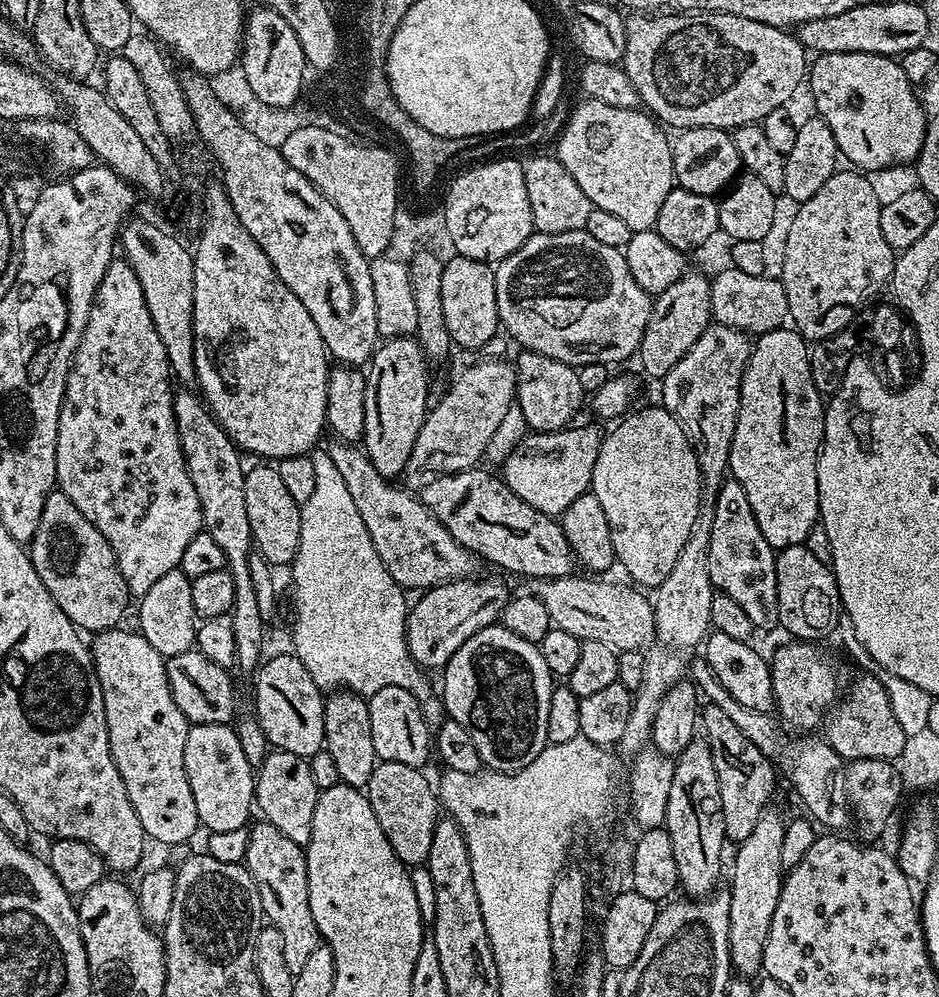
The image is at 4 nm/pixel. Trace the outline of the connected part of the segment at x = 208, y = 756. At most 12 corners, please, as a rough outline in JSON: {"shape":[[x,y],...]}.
{"shape":[[193,724],[186,778],[208,832],[254,812],[256,774],[235,727]]}

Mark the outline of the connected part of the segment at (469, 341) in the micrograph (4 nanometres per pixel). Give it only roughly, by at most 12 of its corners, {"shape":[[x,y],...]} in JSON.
{"shape":[[453,255],[442,314],[453,345],[484,348],[501,327],[491,263]]}

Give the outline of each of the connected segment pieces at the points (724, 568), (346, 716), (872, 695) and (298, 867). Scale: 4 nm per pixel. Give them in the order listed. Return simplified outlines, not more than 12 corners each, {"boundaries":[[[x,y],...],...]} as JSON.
{"boundaries":[[[737,480],[716,492],[710,582],[776,628],[776,552]],[[365,697],[325,699],[324,748],[340,783],[367,789],[378,761]],[[860,674],[826,720],[844,762],[894,761],[908,738],[882,682]],[[267,822],[243,865],[295,974],[321,947],[306,852]]]}

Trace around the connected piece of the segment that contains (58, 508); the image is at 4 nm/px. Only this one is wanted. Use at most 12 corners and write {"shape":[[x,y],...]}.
{"shape":[[53,490],[30,555],[62,614],[117,627],[130,593],[114,550]]}

